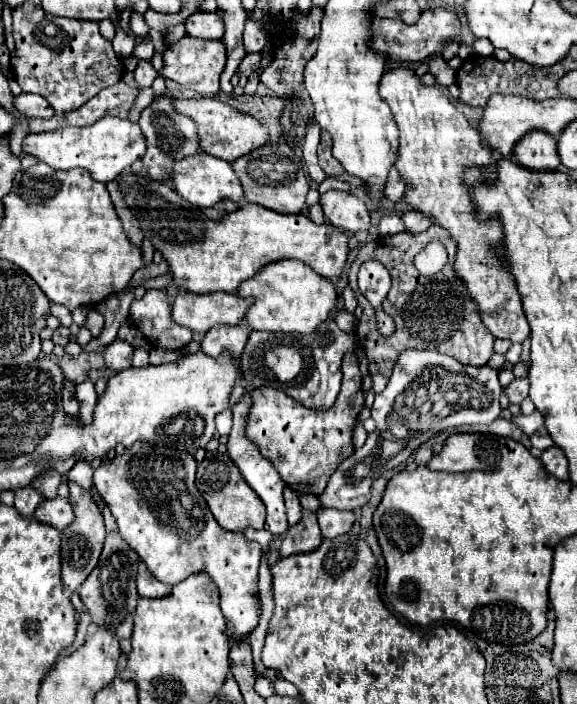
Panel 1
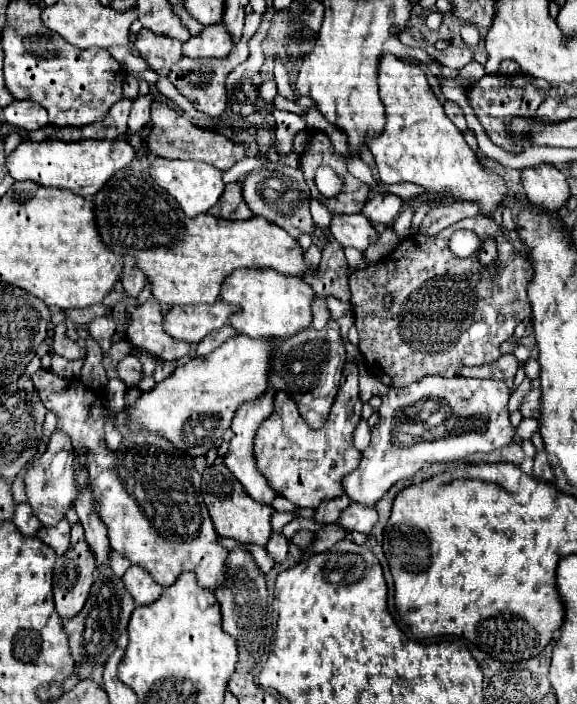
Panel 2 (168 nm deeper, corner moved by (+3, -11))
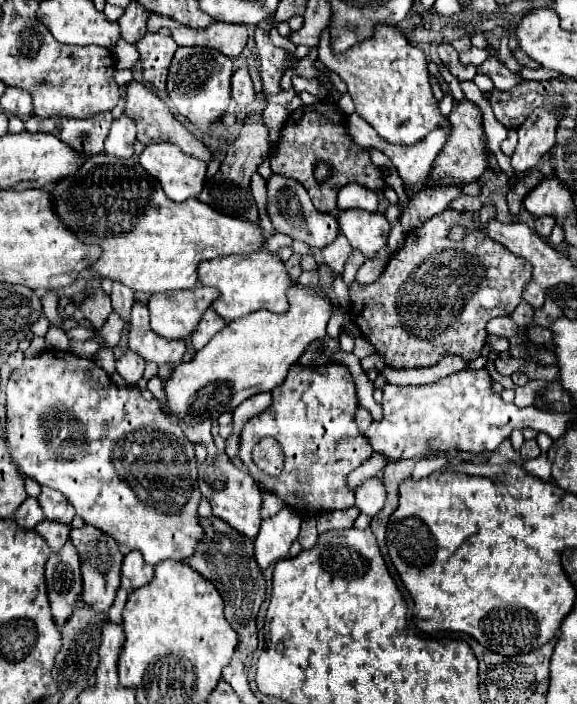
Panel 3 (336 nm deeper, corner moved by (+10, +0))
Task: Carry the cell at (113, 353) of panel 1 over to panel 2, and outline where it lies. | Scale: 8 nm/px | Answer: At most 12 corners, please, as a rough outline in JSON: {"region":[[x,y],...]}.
{"region":[[127,355],[119,367],[119,379],[133,387],[141,381],[141,361]]}

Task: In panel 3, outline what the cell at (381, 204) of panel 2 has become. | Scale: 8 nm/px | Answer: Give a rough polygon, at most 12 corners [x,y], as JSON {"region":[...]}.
{"region":[[358,184],[338,192],[338,208],[378,212],[378,194]]}

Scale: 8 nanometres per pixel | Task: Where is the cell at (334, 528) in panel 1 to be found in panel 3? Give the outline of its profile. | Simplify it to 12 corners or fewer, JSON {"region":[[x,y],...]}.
{"region":[[380,478],[364,480],[356,490],[356,506],[366,516],[382,510]]}

